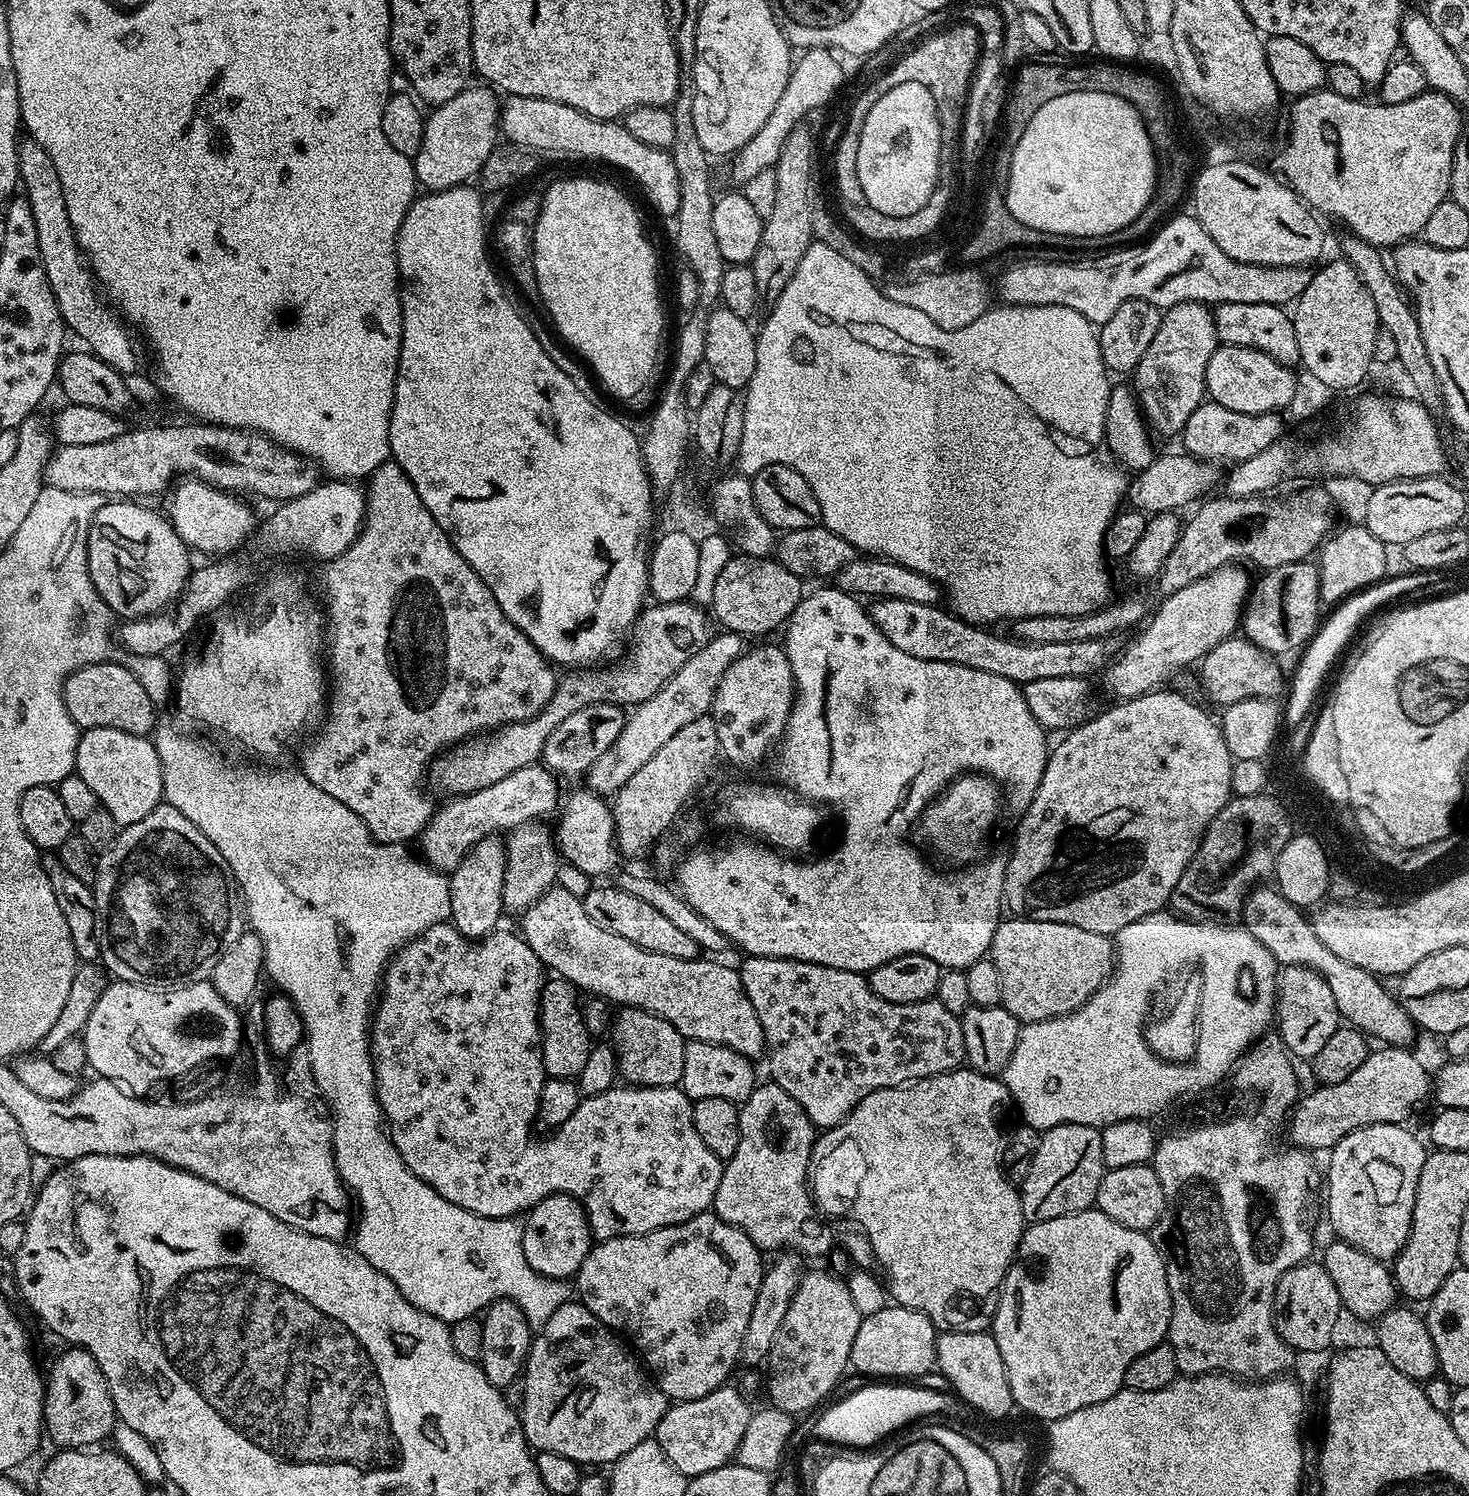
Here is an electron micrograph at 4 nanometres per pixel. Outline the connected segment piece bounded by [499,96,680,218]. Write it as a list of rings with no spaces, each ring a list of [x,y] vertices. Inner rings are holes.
[[[508,96],[500,109],[499,131],[507,143],[530,147],[543,154],[561,152],[564,156],[581,156],[584,160],[601,160],[604,164],[613,164],[640,183],[645,198],[662,215],[675,217],[680,205],[680,183],[672,165],[671,151],[638,142],[638,138],[634,138],[634,134],[630,134],[623,123],[590,118],[585,112],[574,110],[574,106],[550,102],[546,98]]]

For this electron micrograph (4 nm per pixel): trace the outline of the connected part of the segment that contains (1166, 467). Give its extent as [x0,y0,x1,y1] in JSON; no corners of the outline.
[1126,450,1222,514]

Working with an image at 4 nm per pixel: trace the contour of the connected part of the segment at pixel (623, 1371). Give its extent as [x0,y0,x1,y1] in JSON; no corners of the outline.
[519,1302,670,1466]

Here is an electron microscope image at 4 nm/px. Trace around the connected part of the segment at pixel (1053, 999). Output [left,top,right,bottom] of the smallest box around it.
[990,918,1114,1024]

